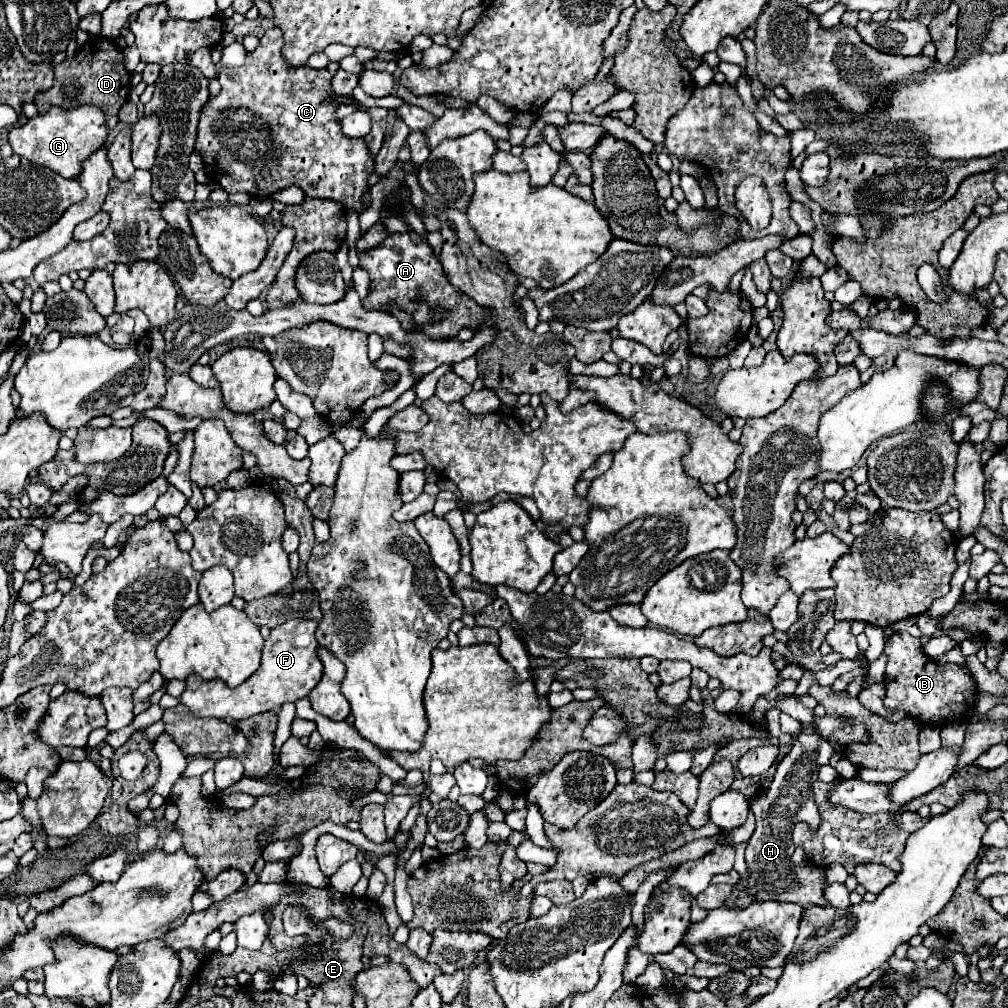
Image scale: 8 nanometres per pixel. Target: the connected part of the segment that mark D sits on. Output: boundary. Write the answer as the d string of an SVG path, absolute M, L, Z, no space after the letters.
M107 38L89 40L73 58L67 58L65 62L57 64L53 86L47 92L39 92L35 96L35 106L37 106L39 114L49 112L51 106L75 108L75 106L83 106L83 104L95 104L105 114L107 130L113 130L117 126L117 112L127 102L131 90L130 73L124 67L123 53L113 44L115 42L107 40Z

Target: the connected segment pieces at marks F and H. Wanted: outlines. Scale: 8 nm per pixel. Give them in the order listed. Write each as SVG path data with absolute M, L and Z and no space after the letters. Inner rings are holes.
M287 620L281 626L273 628L269 638L264 640L262 660L259 670L249 676L241 686L229 688L223 680L203 680L201 676L189 676L187 688L181 694L181 704L189 706L195 716L219 718L225 722L237 722L243 718L257 716L261 712L277 710L285 702L297 702L305 698L321 680L323 664L317 656L315 640L315 620ZM303 632L303 642L299 634Z
M805 694L801 697L789 696L785 702L779 702L779 700L767 702L765 698L759 698L753 708L753 716L759 722L763 722L763 714L769 708L779 706L781 712L787 712L803 726L801 734L793 740L791 752L779 762L777 774L775 774L769 790L763 792L751 806L751 810L755 814L757 828L751 836L751 840L747 844L747 852L745 852L745 862L747 862L747 870L749 870L747 892L759 902L765 902L765 900L793 902L803 908L829 906L829 902L823 896L823 890L827 886L825 870L809 870L811 864L795 866L791 862L791 856L795 852L795 846L791 840L791 832L795 828L795 822L801 822L801 820L819 822L819 810L815 806L811 784L817 780L817 768L823 764L829 764L829 758L833 756L833 748L821 746L821 742L825 738L819 736L815 730L815 724L811 724L815 718L813 710L817 704L818 702L812 696Z

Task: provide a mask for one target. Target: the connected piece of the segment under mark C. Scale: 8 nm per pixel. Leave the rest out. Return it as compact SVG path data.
M269 28L263 38L261 38L261 44L247 54L247 60L243 66L239 68L233 68L233 66L223 66L221 72L219 72L219 84L221 84L221 92L217 96L209 96L207 104L203 104L203 112L199 116L199 124L197 124L197 140L195 140L195 152L201 154L203 158L203 164L205 164L205 172L207 176L221 184L221 188L227 192L227 194L233 194L233 192L245 192L253 198L267 198L267 196L273 196L275 192L287 188L287 186L301 186L305 190L305 194L309 198L323 198L323 200L333 200L333 202L339 202L343 204L345 208L349 210L357 210L357 212L363 212L365 206L361 204L361 196L367 188L367 178L369 174L373 172L375 168L375 162L373 158L369 156L369 150L367 150L367 144L363 138L349 138L341 132L341 124L335 116L337 112L337 106L339 102L335 102L335 92L331 88L331 74L327 70L315 70L315 68L301 68L299 72L287 72L287 68L283 68L283 56L281 56L281 46L283 46L283 36L279 32L279 28Z

